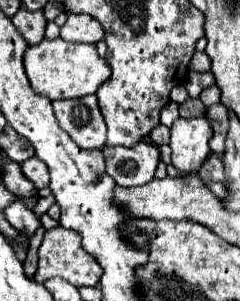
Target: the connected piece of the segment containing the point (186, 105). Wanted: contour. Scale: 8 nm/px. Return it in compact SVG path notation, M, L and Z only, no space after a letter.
M189 98L187 102L183 102L181 106L179 106L179 116L181 118L197 118L197 116L203 116L205 114L205 106L203 106L203 102L201 100L193 100L193 98Z

